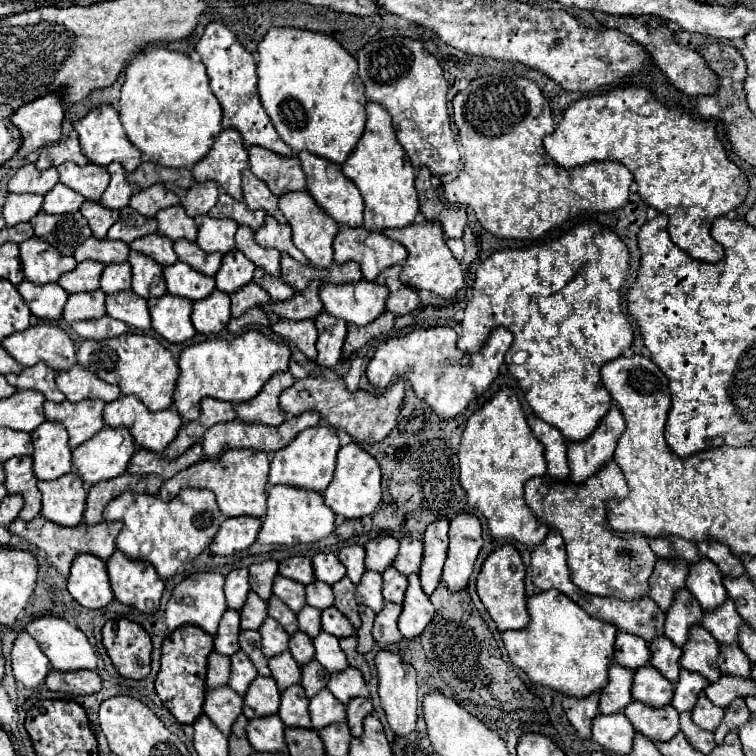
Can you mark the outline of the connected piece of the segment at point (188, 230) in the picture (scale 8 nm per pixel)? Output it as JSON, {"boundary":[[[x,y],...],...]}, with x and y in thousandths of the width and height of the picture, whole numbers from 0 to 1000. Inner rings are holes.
{"boundary":[[[225,272],[217,275],[206,283],[209,291],[209,307],[222,312],[225,317],[235,317],[235,315],[246,315],[246,317],[259,317],[262,302],[257,296],[257,291],[251,286],[246,286],[241,272]]]}

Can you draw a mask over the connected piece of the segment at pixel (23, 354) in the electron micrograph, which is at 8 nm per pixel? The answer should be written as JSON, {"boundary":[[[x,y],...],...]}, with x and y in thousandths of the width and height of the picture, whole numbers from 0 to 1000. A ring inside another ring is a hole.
{"boundary":[[[66,426],[13,442],[3,452],[3,458],[29,484],[45,484],[56,476],[66,487],[79,492],[101,481],[98,452],[79,431]]]}

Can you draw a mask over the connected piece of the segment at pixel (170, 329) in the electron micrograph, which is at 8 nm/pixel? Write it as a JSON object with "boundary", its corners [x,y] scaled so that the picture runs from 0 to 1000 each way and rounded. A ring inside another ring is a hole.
{"boundary":[[[217,389],[212,394],[196,394],[196,407],[201,418],[201,434],[222,452],[243,452],[259,442],[251,426],[254,399],[238,392]]]}

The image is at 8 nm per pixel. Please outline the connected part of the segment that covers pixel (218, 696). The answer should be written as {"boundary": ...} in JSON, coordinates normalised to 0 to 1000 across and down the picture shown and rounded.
{"boundary":[[[288,907],[272,913],[272,926],[267,934],[270,944],[286,958],[286,963],[302,974],[312,947],[320,944],[320,921],[302,907]]]}

